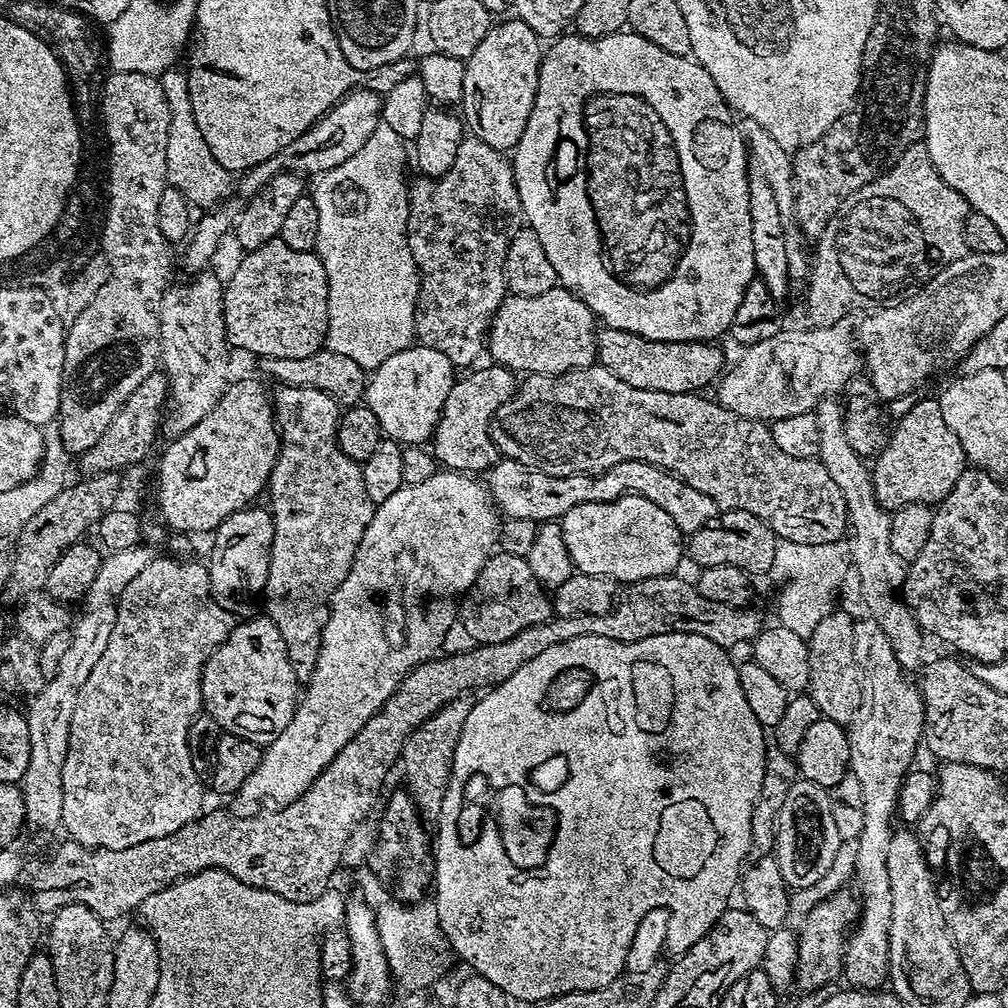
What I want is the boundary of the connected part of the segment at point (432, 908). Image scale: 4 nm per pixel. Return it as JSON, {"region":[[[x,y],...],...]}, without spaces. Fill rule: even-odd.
{"region":[[[426,898],[411,904],[395,905],[394,916],[390,920],[379,919],[380,941],[388,958],[388,966],[393,979],[402,978],[410,986],[420,986],[426,982],[435,982],[453,961],[451,944],[445,937],[438,922],[438,912],[435,901]]]}

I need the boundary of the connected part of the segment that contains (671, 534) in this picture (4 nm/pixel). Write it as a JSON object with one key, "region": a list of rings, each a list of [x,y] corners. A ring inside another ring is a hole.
{"region":[[[629,494],[601,504],[579,504],[562,517],[559,525],[575,571],[605,576],[624,586],[646,578],[673,575],[680,564],[680,556],[682,560],[682,534],[674,526],[670,514],[666,514],[666,510],[658,510],[654,502],[641,496]]]}

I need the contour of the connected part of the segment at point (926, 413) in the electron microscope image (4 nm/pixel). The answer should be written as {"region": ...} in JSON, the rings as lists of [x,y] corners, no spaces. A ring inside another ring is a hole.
{"region":[[[917,399],[895,423],[896,429],[893,432],[891,429],[884,447],[879,449],[880,457],[870,477],[877,502],[885,510],[895,510],[907,504],[932,506],[944,500],[965,472],[966,457],[954,430],[950,430],[946,418],[942,418],[939,399]]]}

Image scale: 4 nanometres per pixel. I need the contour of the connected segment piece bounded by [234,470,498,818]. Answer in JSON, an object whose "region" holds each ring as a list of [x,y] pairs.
{"region":[[[438,470],[433,476],[426,478],[426,482],[405,484],[394,494],[390,494],[390,498],[386,498],[380,504],[375,505],[372,521],[370,526],[366,526],[366,530],[362,534],[362,542],[358,546],[354,562],[350,566],[344,581],[337,586],[336,593],[330,601],[328,621],[320,639],[316,665],[312,671],[312,677],[306,681],[305,688],[308,689],[305,692],[303,689],[296,705],[296,712],[290,718],[286,730],[282,730],[282,734],[278,734],[278,738],[271,740],[261,751],[258,770],[254,770],[254,774],[250,774],[250,778],[246,778],[246,782],[242,782],[240,789],[234,793],[234,801],[236,800],[234,812],[237,817],[255,818],[261,815],[262,810],[279,810],[299,798],[316,781],[318,774],[322,774],[324,767],[339,754],[342,746],[346,746],[346,742],[350,742],[350,738],[354,738],[354,734],[358,734],[358,730],[362,730],[365,722],[380,711],[381,706],[390,699],[405,676],[409,672],[413,672],[418,665],[425,664],[426,661],[433,659],[441,651],[439,648],[443,646],[444,639],[447,638],[448,631],[452,628],[452,623],[454,625],[457,623],[458,601],[476,583],[476,578],[482,570],[482,566],[488,561],[488,557],[493,555],[494,545],[498,540],[497,509],[490,503],[490,497],[485,487],[481,483],[480,485],[475,484],[472,480],[475,479],[468,474],[451,470]]]}

